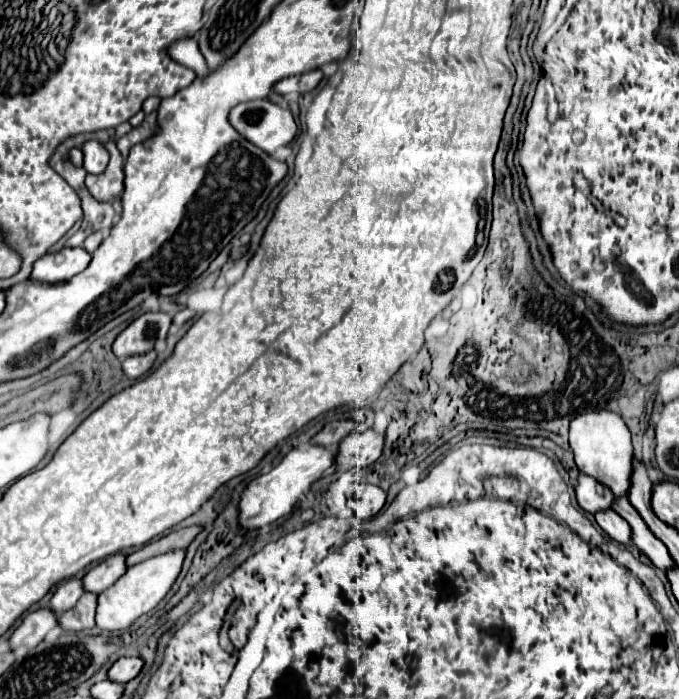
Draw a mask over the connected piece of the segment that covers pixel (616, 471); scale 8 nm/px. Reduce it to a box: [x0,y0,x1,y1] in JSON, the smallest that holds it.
[569,410,633,498]

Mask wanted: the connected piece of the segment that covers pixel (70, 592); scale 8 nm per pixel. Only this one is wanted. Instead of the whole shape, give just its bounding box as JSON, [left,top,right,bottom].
[49,578,83,616]

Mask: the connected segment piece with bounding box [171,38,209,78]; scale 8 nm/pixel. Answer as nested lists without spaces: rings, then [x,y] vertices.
[[[191,38],[191,40],[179,40],[171,48],[171,56],[173,56],[173,60],[177,60],[177,62],[189,66],[189,68],[193,68],[199,78],[207,78],[209,76],[207,66],[205,66],[205,60],[199,54],[199,48],[197,48],[195,38]]]

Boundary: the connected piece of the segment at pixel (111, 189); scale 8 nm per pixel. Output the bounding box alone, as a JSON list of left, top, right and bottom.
[85,140,123,202]

